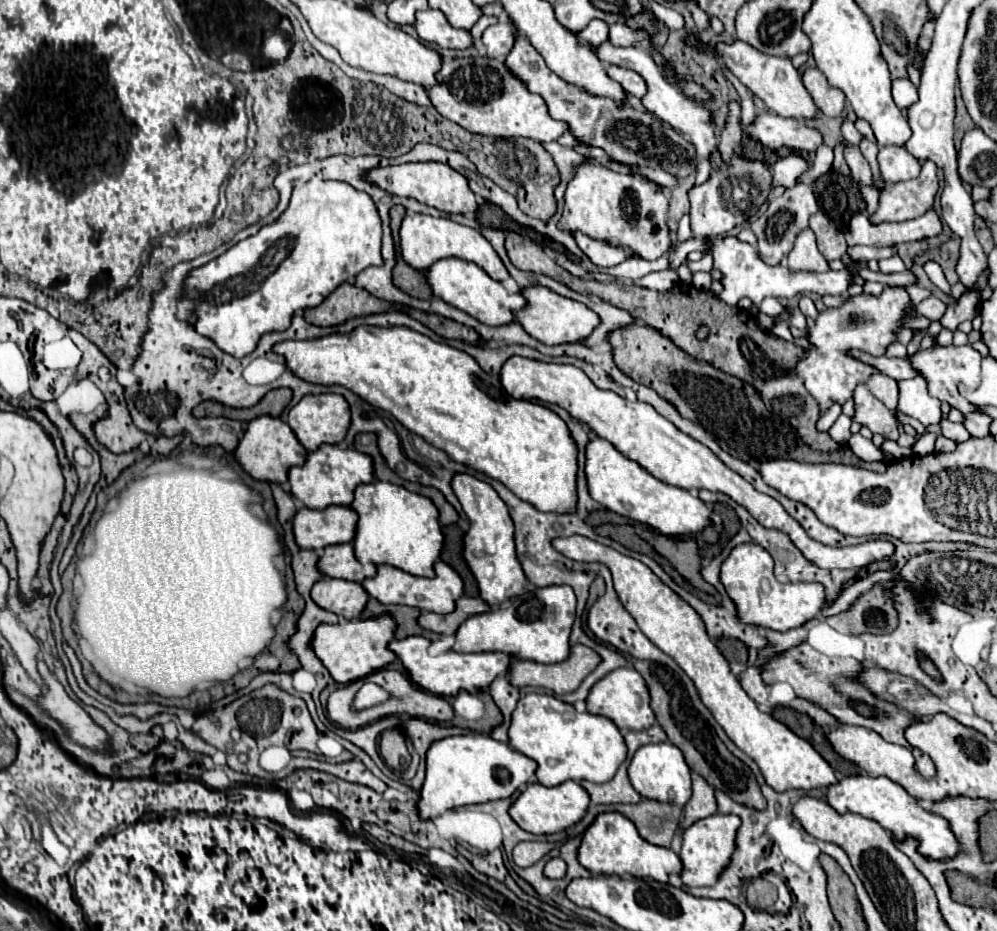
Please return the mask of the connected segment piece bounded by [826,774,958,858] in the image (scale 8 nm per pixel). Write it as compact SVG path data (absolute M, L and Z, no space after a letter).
M858 774L858 776L846 776L840 782L832 784L826 788L826 802L838 812L838 814L846 814L846 812L856 812L862 814L866 818L876 820L880 826L884 826L886 830L890 830L898 840L904 840L906 836L914 836L920 840L920 852L926 854L928 858L944 858L944 856L954 856L958 850L958 844L954 840L954 834L948 828L948 822L938 816L932 814L928 810L924 810L922 806L918 806L914 802L914 798L896 782L878 776L872 778L868 774Z

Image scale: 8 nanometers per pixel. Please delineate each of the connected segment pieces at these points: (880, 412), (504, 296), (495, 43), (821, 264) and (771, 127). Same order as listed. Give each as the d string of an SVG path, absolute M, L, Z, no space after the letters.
M860 384L854 392L852 422L870 428L872 434L880 434L888 440L898 440L898 426L892 412L878 398L874 398L864 384Z
M460 258L436 260L430 268L424 270L424 276L436 298L444 300L446 304L470 314L472 318L488 326L500 326L512 322L514 320L512 312L520 310L526 304L526 300L520 294L510 294L498 280L492 280L482 268Z
M500 18L496 26L488 26L482 34L482 44L486 48L488 58L504 60L506 54L512 50L514 44L514 32L512 22L508 18Z
M810 228L796 238L792 252L786 256L786 266L792 272L826 272L828 270L828 262L818 252L816 236Z
M776 112L758 114L752 124L744 126L744 132L750 140L760 142L770 152L780 150L782 146L788 150L814 152L822 142L818 130L808 128L802 120L782 118Z

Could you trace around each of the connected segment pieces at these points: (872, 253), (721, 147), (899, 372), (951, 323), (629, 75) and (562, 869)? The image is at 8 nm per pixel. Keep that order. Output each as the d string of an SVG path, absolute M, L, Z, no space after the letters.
M848 246L848 256L854 256L854 260L880 260L880 258L888 258L892 254L896 254L894 246L888 248L872 248L872 246Z
M732 102L730 104L730 116L726 118L726 128L720 134L720 144L718 144L718 154L722 162L730 162L734 154L740 148L742 140L742 126L740 126L740 104Z
M852 350L850 352L852 356L856 356L858 360L866 362L866 364L872 364L876 366L882 374L888 374L890 378L894 380L906 380L906 378L914 378L918 372L914 372L914 368L910 368L910 364L906 364L906 360L898 360L898 358L886 358L886 356L880 356L880 358L872 358L864 352L858 352L858 350Z
M964 292L960 296L960 300L956 300L954 304L948 306L946 314L942 316L940 324L942 328L948 328L952 332L956 332L958 324L964 320L972 320L976 314L980 314L980 300L978 300L978 292Z
M612 65L606 68L606 74L616 80L618 84L622 84L622 88L636 96L636 98L642 98L646 94L646 82L642 80L642 76L638 76L634 70L628 70L628 68L622 68L620 66Z
M552 858L552 860L546 864L544 874L546 874L548 878L564 878L564 874L566 874L566 864L564 864L564 860L562 860L562 858Z

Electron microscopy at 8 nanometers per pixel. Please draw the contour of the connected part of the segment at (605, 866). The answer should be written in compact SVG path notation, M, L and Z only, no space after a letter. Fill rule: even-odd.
M618 812L598 814L594 822L582 834L582 842L578 846L578 862L592 874L616 874L616 876L636 876L636 878L652 878L656 882L668 882L672 874L680 874L682 862L670 850L662 846L654 846L646 842L630 820ZM618 866L618 868L616 868ZM638 866L638 868L636 868Z

